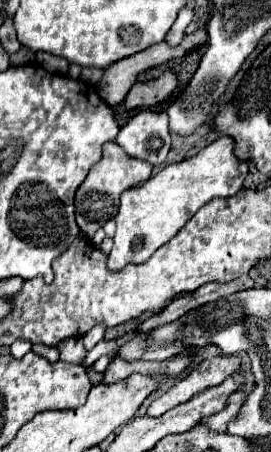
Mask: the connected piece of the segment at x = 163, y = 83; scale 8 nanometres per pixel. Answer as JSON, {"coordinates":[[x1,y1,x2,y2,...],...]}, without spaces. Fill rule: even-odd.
{"coordinates":[[155,79,149,83,137,83,131,89,131,95,127,95,125,107,127,109,153,107,153,105,165,101,175,87,177,87,177,79]]}

